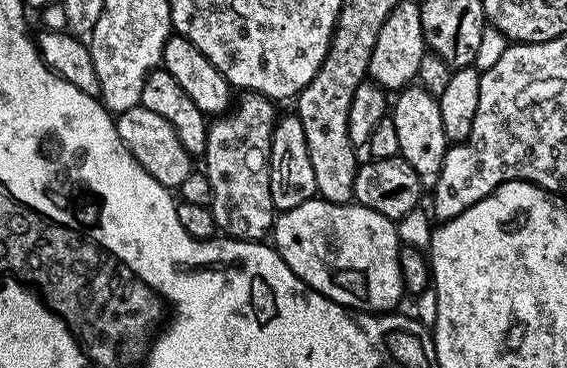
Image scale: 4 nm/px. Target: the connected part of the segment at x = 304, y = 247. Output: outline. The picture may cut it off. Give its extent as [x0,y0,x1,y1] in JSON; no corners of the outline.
[271,196,406,314]

